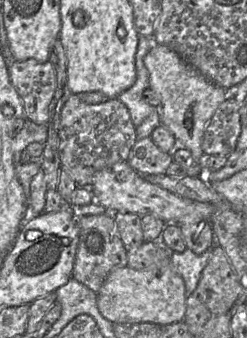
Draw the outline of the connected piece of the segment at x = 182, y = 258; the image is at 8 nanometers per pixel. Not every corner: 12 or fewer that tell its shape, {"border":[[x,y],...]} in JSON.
{"border":[[212,248],[197,255],[190,249],[171,253],[186,295],[197,287]]}

